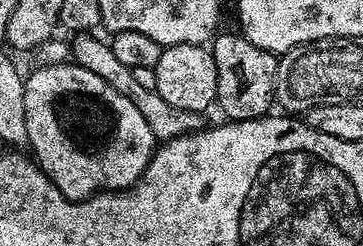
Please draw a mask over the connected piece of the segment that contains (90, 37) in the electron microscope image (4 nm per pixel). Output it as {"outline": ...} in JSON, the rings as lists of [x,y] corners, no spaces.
{"outline":[[[78,34],[73,37],[73,63],[78,64],[84,70],[92,70],[92,74],[100,74],[100,78],[104,78],[104,82],[108,82],[108,86],[120,90],[120,94],[124,94],[124,98],[128,98],[132,102],[132,106],[136,106],[136,110],[140,110],[140,114],[144,114],[144,122],[148,122],[148,126],[152,126],[155,141],[165,142],[177,136],[187,136],[189,132],[196,132],[203,127],[203,113],[180,110],[180,106],[171,106],[169,102],[164,102],[164,98],[160,98],[158,92],[143,87],[135,79],[133,68],[124,66],[124,62],[116,59],[116,54],[112,54],[109,43],[105,39],[97,40],[96,37],[97,35],[94,34]]]}

